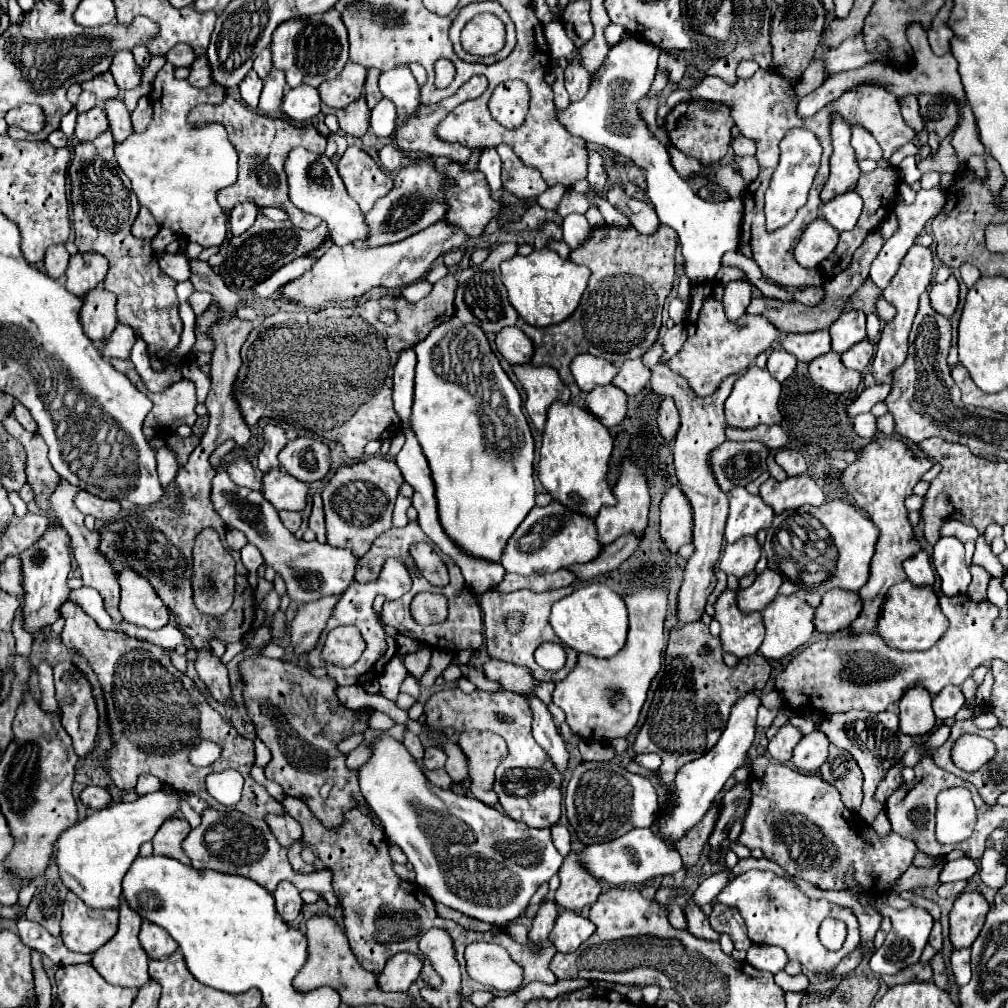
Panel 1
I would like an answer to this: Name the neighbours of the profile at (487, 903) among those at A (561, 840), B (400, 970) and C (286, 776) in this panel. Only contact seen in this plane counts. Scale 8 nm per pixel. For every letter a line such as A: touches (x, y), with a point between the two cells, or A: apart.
A: touches (554, 844)
B: apart
C: touches (361, 790)

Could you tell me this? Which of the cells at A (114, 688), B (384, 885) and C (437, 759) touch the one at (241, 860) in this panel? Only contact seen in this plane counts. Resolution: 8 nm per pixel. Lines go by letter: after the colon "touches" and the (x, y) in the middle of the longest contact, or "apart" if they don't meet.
A: touches (238, 810)
B: touches (332, 885)
C: apart

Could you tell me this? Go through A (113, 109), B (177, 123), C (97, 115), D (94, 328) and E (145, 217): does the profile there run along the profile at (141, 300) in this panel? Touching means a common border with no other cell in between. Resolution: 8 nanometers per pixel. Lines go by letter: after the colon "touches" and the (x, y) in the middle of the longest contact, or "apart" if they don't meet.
A: touches (112, 135)
B: touches (115, 157)
C: touches (93, 139)
D: touches (116, 301)
E: touches (132, 225)

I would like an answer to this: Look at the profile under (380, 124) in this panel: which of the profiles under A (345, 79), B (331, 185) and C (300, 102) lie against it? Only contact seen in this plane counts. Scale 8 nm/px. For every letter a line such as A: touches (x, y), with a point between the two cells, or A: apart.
A: apart
B: apart
C: apart

